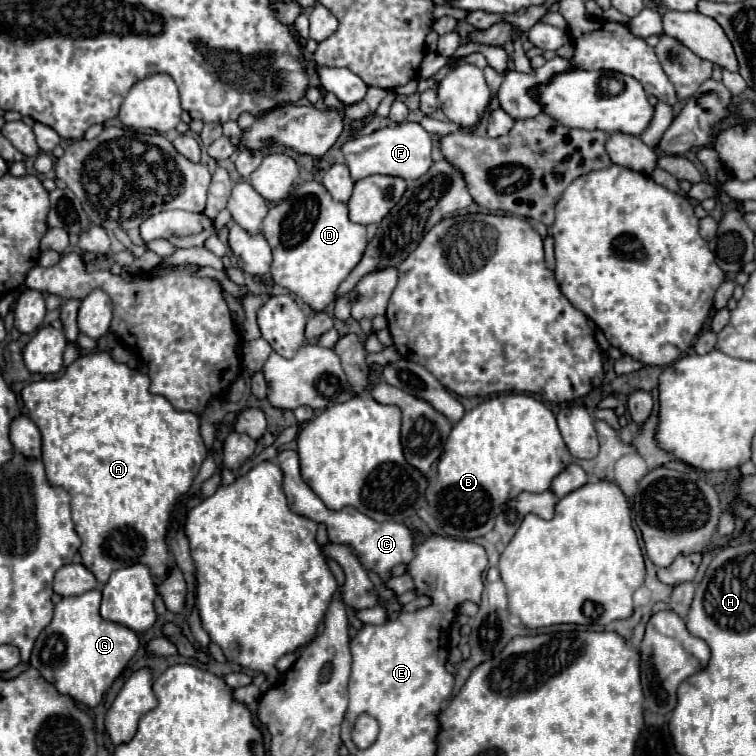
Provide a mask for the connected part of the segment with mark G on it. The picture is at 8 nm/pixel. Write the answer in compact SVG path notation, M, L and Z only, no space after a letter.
M94 589L76 597L64 597L54 605L54 619L38 635L30 657L30 665L52 683L58 693L86 707L96 707L102 701L104 693L140 647L138 635L132 629L100 617L100 597L100 589Z

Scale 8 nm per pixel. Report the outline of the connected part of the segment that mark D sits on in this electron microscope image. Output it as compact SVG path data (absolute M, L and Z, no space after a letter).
M316 181L298 185L296 189L290 191L290 195L284 201L272 205L264 219L262 233L270 243L274 255L272 269L270 269L274 283L296 293L314 311L322 311L328 303L334 301L334 293L338 285L356 267L356 263L362 259L362 253L366 249L366 227L352 223L348 219L348 207L344 203L334 201L330 193L326 193L326 187Z

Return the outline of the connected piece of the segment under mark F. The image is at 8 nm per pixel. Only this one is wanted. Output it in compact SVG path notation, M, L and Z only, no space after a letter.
M398 123L394 127L378 129L370 135L356 137L342 145L342 153L346 157L346 165L354 177L354 181L370 177L370 175L392 175L402 177L406 181L414 181L422 177L432 165L432 141L430 133L426 133L420 123Z

